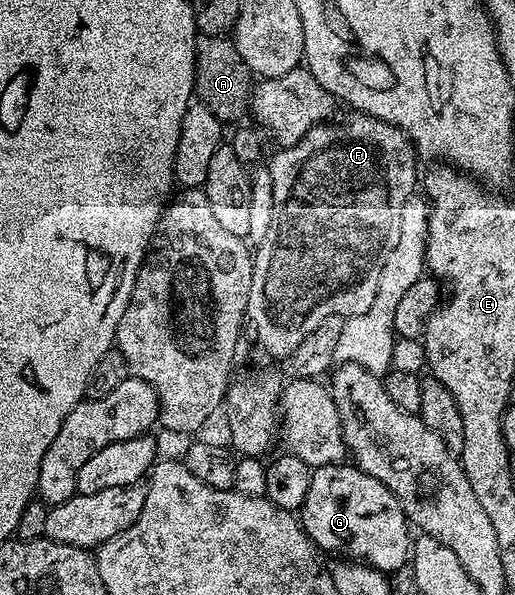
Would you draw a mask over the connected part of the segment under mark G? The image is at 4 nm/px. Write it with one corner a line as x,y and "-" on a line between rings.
349,462
315,468
312,474
299,519
322,553
342,552
342,557
356,558
386,574
394,574
410,563
411,525
395,494
379,478
371,478
371,474

